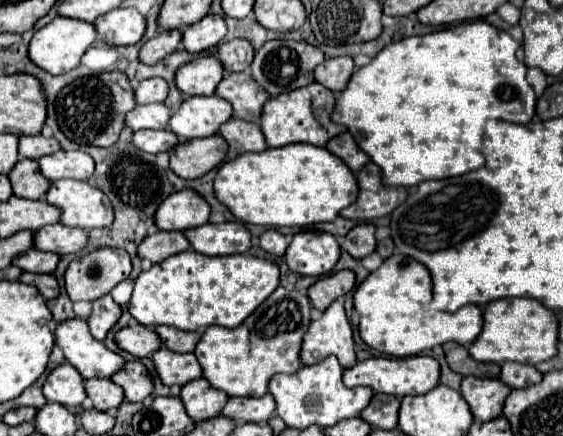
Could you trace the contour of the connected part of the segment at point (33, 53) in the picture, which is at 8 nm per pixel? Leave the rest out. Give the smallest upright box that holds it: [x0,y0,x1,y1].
[29,16,97,74]

